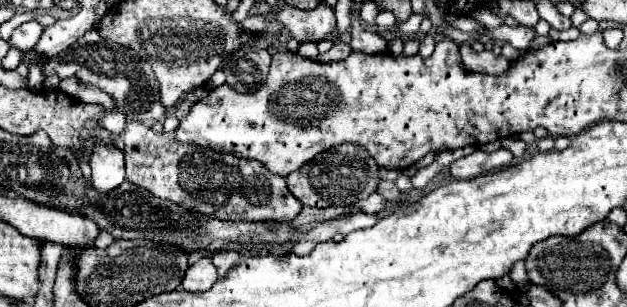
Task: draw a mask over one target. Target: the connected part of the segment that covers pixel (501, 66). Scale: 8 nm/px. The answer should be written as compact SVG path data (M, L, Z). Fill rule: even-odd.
M468 44L460 46L460 54L462 54L462 62L470 72L482 72L482 74L492 74L492 76L502 76L504 72L510 70L512 62L502 58L502 56L494 56L488 50L482 52L474 52Z

